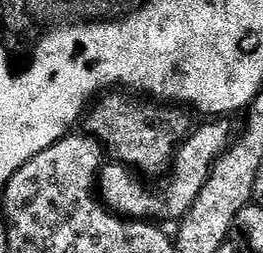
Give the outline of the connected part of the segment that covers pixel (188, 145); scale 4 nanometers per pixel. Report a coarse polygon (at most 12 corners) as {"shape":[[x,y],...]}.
{"shape":[[210,118],[174,154],[162,193],[106,162],[97,195],[127,220],[181,221],[232,143]]}

